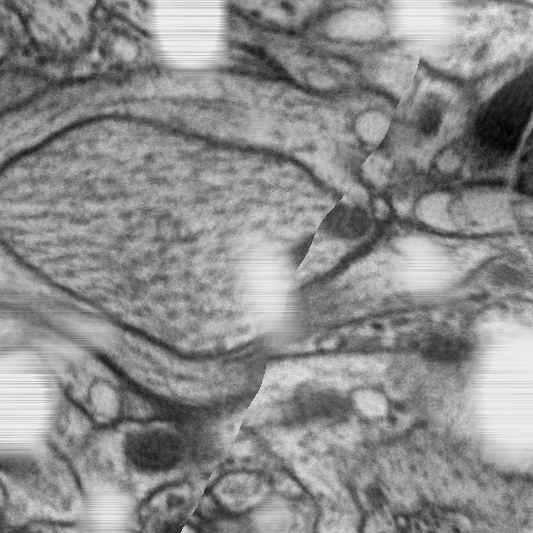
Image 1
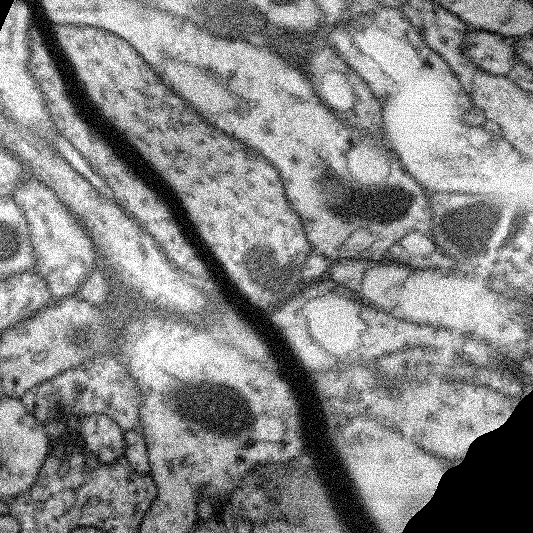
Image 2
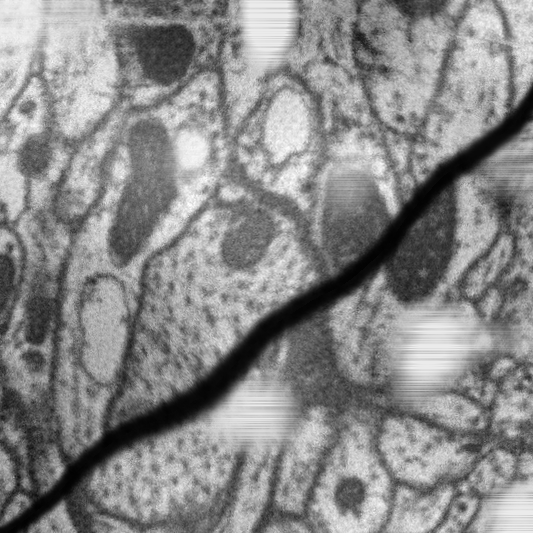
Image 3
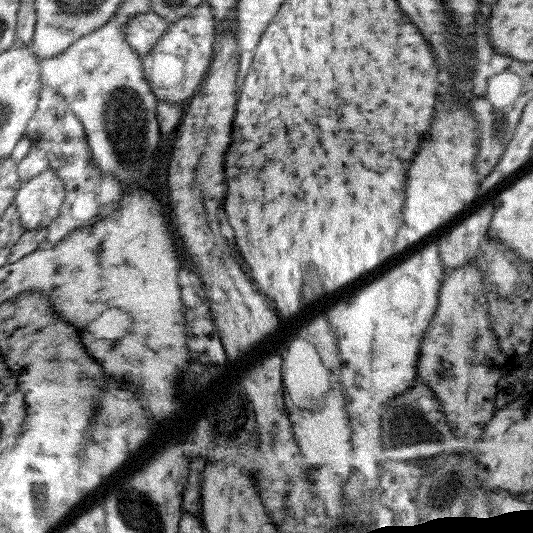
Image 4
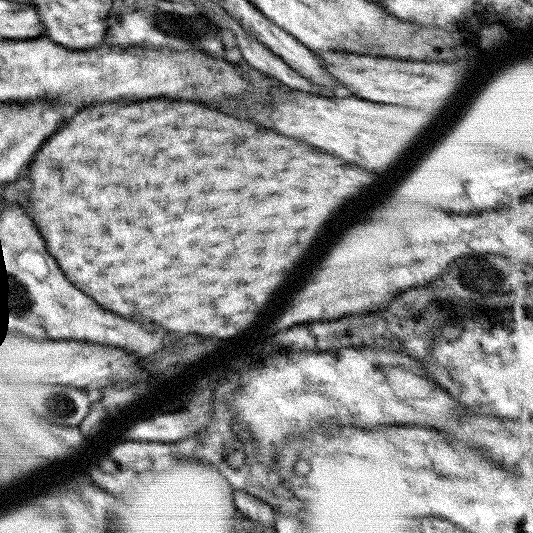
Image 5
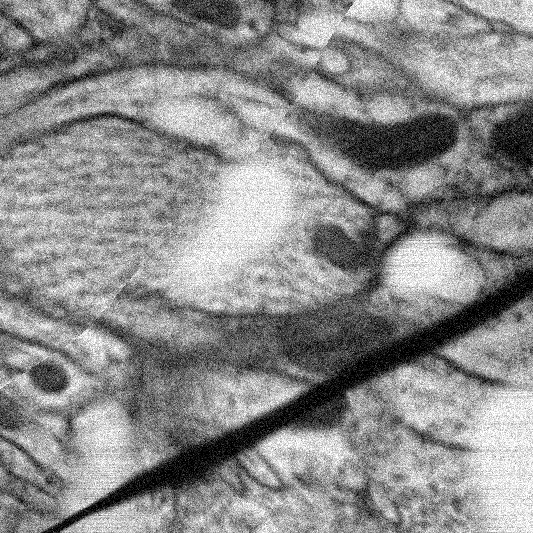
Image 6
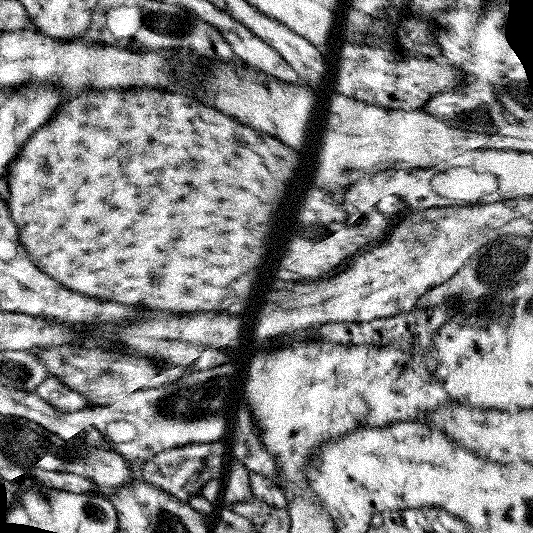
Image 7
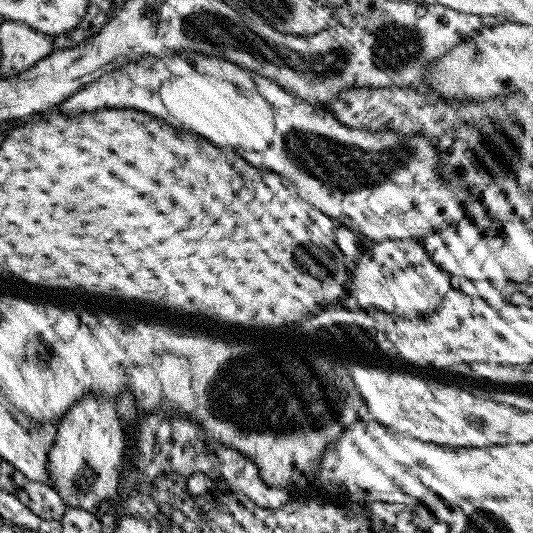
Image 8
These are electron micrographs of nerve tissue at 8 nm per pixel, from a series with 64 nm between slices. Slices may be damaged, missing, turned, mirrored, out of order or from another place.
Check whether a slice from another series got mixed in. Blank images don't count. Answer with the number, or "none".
none

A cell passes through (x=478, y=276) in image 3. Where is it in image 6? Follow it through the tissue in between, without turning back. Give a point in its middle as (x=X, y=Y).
(x=249, y=460)

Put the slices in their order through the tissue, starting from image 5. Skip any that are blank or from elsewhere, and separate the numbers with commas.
5, 7, 4, 1, 2, 6, 3, 8

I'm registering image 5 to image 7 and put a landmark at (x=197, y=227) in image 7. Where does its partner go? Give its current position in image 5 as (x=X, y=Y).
(x=184, y=246)

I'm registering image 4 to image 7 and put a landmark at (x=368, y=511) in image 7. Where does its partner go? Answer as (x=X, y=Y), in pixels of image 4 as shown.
(x=0, y=338)

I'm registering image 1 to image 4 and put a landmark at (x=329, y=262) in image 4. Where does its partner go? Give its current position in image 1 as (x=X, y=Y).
(x=305, y=231)

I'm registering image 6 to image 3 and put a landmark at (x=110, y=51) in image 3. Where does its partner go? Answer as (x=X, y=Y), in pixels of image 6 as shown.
(x=523, y=95)

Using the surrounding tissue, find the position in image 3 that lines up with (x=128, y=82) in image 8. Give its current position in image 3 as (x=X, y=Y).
(x=79, y=411)

